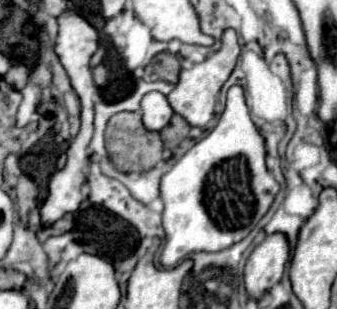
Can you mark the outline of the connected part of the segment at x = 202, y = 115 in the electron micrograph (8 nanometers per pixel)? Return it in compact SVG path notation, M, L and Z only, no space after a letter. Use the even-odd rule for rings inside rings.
M227 29L227 31L223 33L223 45L221 45L221 49L219 49L215 55L211 55L211 57L205 59L203 63L193 65L193 67L187 69L187 71L181 71L179 83L177 83L175 89L167 95L169 105L173 107L173 111L175 111L177 115L181 115L189 125L205 129L205 127L209 125L209 121L213 119L213 115L215 115L215 103L217 103L219 89L221 89L223 83L229 79L229 75L233 73L235 63L237 63L237 57L239 57L237 33L235 33L233 29Z

